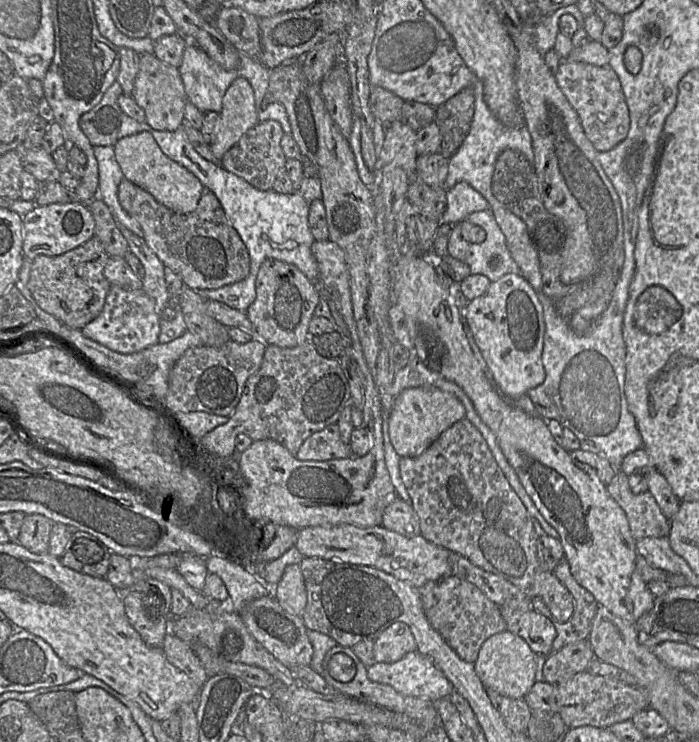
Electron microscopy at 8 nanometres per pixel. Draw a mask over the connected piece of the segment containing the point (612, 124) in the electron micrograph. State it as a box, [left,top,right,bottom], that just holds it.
[554,59,630,152]

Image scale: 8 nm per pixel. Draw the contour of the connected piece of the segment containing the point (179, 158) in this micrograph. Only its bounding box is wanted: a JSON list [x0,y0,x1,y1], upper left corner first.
[119,114,322,312]

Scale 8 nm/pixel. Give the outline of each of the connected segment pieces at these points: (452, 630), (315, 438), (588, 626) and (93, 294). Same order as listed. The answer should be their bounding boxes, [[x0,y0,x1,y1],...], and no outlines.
[[422,575,507,664],[295,424,360,461],[533,558,602,653],[28,236,111,330]]

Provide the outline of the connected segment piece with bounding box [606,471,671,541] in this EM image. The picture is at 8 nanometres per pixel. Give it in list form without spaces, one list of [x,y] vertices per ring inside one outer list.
[[[619,471],[606,487],[609,495],[624,510],[636,541],[646,537],[668,538],[671,521],[649,491],[634,494],[629,487],[628,475]]]

